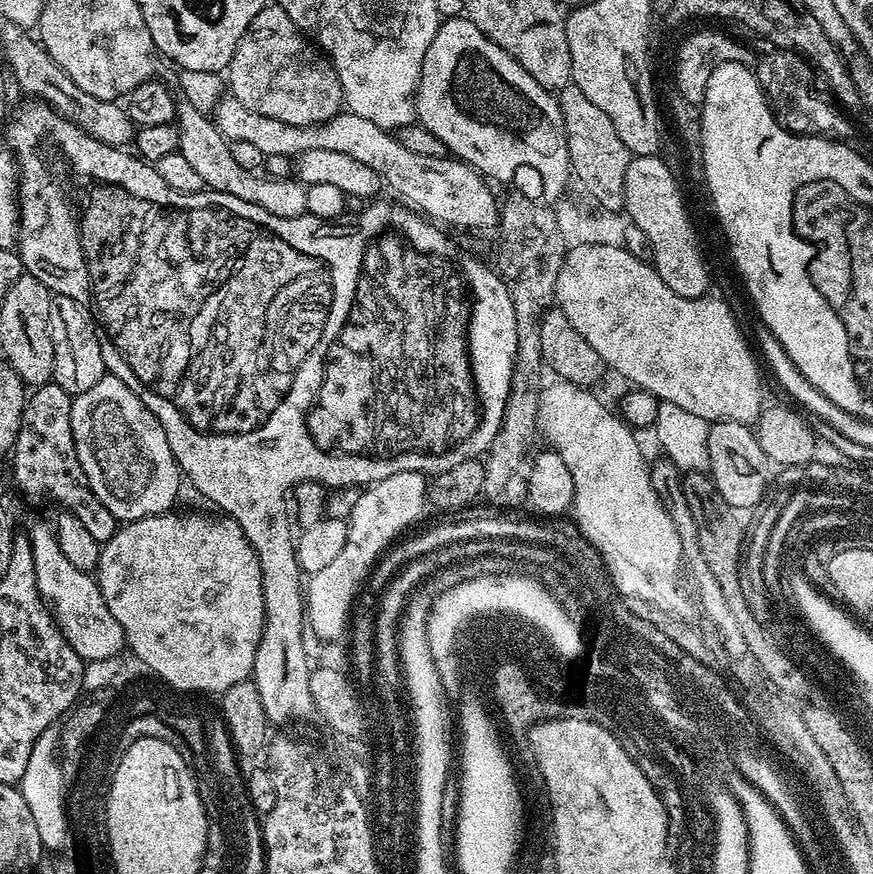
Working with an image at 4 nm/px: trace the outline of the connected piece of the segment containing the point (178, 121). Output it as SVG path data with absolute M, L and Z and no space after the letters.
M181 95L175 104L175 124L179 130L179 149L184 158L189 160L190 166L201 175L205 187L209 191L233 194L242 201L254 202L282 218L300 217L307 213L307 187L297 179L280 180L278 178L264 178L262 174L250 172L241 165L230 153L230 142L218 130L215 121L203 112L195 110L187 99Z

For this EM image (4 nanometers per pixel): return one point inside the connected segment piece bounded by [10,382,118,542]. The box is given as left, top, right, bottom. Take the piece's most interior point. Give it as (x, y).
(44, 460)

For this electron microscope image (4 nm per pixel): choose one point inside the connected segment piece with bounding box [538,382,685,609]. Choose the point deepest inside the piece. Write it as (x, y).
(617, 510)

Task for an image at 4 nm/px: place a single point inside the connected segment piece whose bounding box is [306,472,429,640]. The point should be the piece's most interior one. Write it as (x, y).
(386, 509)

